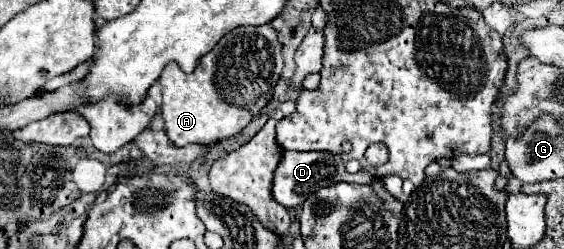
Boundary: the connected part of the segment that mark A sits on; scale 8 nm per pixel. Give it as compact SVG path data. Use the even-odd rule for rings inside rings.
M271 24L239 26L227 32L191 74L179 70L177 62L169 62L159 78L163 86L161 116L169 140L175 146L213 144L241 132L273 96L283 68L281 48Z

